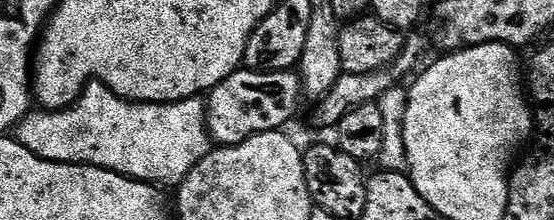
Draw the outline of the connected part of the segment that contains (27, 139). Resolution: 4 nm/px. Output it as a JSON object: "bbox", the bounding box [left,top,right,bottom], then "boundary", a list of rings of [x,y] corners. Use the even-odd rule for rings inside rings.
{"bbox":[16,81,212,187],"boundary":[[[99,81],[87,83],[77,101],[67,109],[27,113],[16,126],[16,140],[24,147],[28,147],[32,155],[45,161],[69,165],[95,165],[137,181],[151,182],[159,187],[181,183],[188,175],[188,171],[192,171],[192,167],[196,167],[200,159],[207,157],[212,148],[210,132],[206,126],[206,102],[201,96],[163,105],[125,101]]]}

